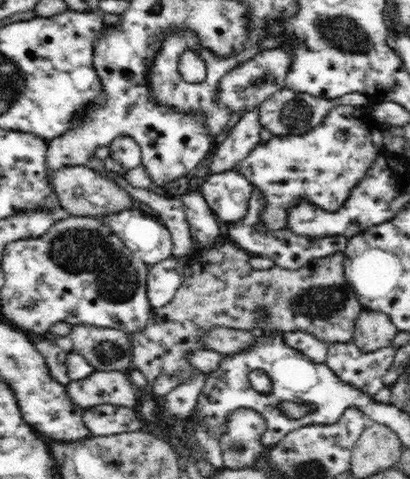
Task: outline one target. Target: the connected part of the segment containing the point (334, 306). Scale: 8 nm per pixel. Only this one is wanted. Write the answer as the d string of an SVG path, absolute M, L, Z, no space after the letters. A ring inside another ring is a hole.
M223 240L206 248L195 246L192 253L186 257L183 280L181 280L181 286L175 290L171 302L156 308L147 326L131 336L132 364L135 364L135 369L145 375L149 386L161 372L178 374L181 383L187 382L193 374L199 374L199 369L191 364L191 352L207 348L203 344L203 336L212 327L227 327L241 331L278 330L281 334L287 330L307 331L310 335L330 344L348 343L352 340L355 321L363 308L355 296L353 287L345 279L344 253L317 258L297 270L287 270L275 264L267 270L254 269L249 265L250 255L233 242ZM258 307L264 307L264 312L268 314L262 324L256 324Z

